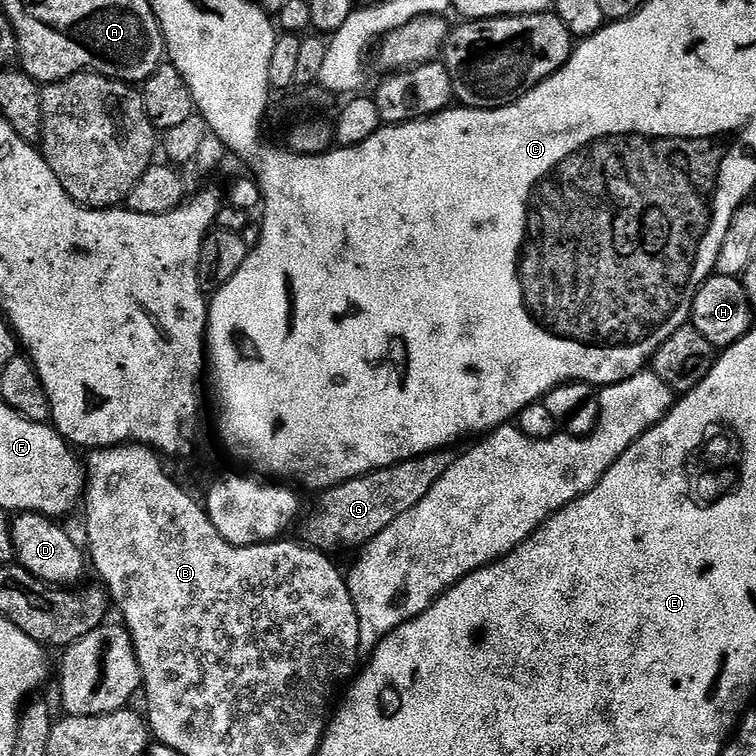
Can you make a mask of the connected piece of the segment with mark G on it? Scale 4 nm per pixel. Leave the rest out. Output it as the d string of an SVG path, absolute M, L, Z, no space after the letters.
M448 450L427 452L425 456L379 468L339 484L337 488L327 489L316 509L303 517L299 539L325 554L336 554L339 548L356 550L369 544L378 533L386 530L386 526L390 526L390 522L394 522L394 518L402 518L406 510L414 510L414 506L430 494L430 486L434 486L434 482L438 482L452 465L454 456L450 453Z

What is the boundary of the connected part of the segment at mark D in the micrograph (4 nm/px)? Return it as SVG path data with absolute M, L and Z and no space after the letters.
M21 512L11 517L12 537L16 551L16 563L38 578L43 584L76 586L81 583L86 568L86 552L72 541L72 536L51 516L37 512Z

